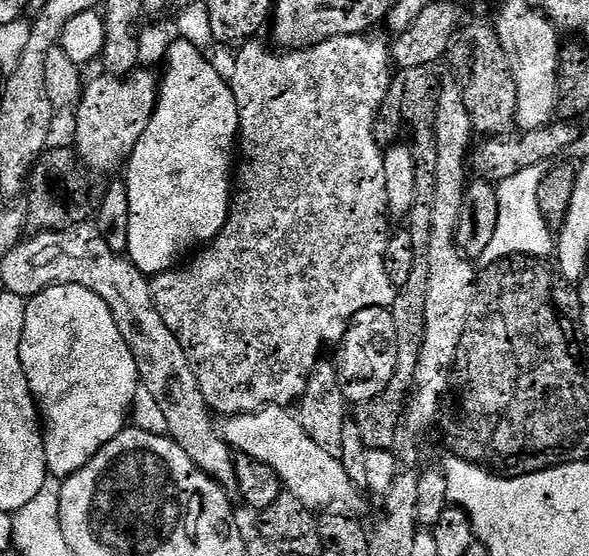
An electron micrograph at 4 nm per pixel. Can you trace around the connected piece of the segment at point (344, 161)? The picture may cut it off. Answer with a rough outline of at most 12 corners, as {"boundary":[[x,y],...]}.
{"boundary":[[237,50],[228,220],[151,280],[217,416],[391,308],[394,71]]}

